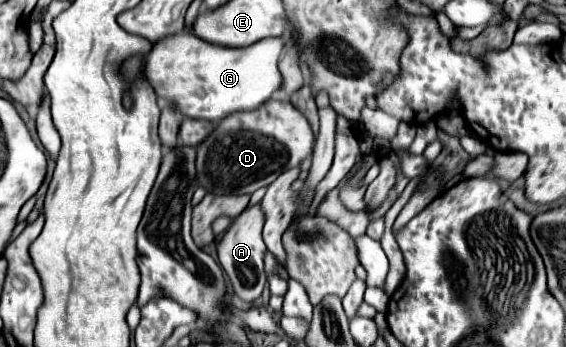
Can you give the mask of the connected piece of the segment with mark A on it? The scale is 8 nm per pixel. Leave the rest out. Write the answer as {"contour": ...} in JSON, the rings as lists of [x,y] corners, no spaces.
{"contour":[[[260,205],[250,207],[236,217],[236,221],[230,225],[226,235],[218,243],[218,261],[230,279],[232,291],[236,297],[248,303],[256,301],[266,285],[266,273],[262,265],[262,255],[266,251],[266,245],[262,241],[262,225],[264,225],[264,215],[260,211]]]}

